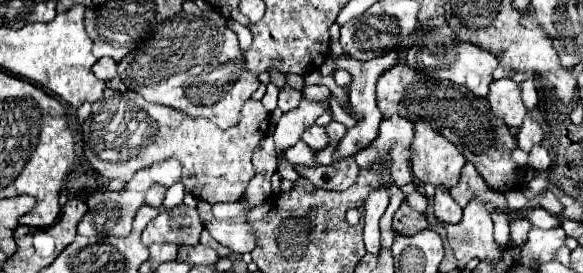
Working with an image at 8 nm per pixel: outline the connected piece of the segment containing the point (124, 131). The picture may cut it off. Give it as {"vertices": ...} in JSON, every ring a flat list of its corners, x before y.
{"vertices":[[104,88,102,98,92,104,92,114,82,124,84,156,88,158,88,162,100,176,108,180,122,180,122,182,128,182,140,168,148,168,156,162,176,158,184,166,184,188,194,198,204,200,208,204,238,202,244,196,248,182,252,180,250,154,254,146,260,142,260,138,268,132,268,126,270,126,268,118,270,116,266,108,262,106,262,102,248,100,248,104,244,104,240,124,228,130,220,130,210,120,192,120,188,116,180,116,178,112,172,112,172,108,148,104,142,96,136,96,136,92,132,90,116,92,116,90]]}

